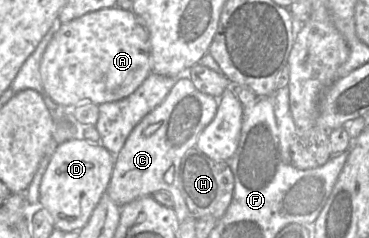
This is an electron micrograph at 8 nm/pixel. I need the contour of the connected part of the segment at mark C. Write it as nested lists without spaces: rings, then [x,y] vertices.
[[[179,77],[165,99],[149,112],[133,128],[124,146],[114,160],[114,167],[107,193],[119,206],[138,197],[151,196],[158,191],[168,192],[173,199],[173,209],[179,222],[193,217],[178,187],[178,167],[187,150],[196,146],[197,139],[203,129],[212,121],[218,108],[218,98],[200,92],[190,79]]]

